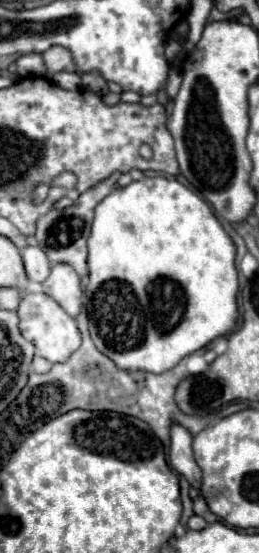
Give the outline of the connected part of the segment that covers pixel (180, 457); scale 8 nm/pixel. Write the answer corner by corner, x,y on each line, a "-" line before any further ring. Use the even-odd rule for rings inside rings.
172,425
172,445
170,445
170,465
188,479
194,489
202,485
202,471
192,457
192,435
182,425

